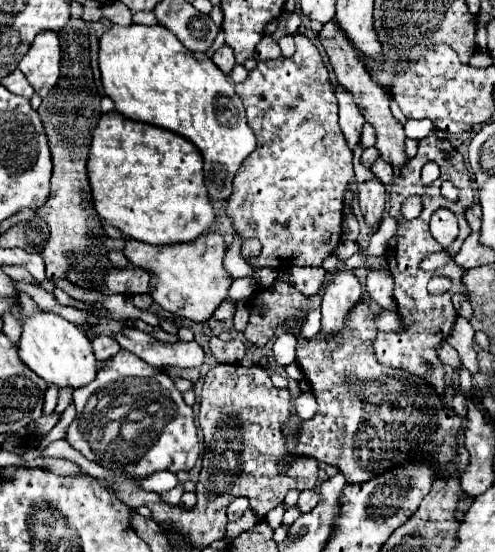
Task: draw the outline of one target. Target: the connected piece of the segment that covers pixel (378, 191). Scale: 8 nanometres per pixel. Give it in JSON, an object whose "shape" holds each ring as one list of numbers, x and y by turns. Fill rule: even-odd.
{"shape":[[370,178,364,182,358,182,358,204,360,210,368,222,370,228,376,226,376,222,382,216,384,204,386,204,386,188,378,178]]}

